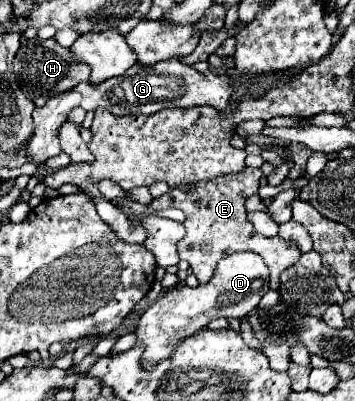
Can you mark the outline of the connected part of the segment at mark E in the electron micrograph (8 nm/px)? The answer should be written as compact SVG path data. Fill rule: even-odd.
M245 167L235 177L219 179L219 185L215 181L207 181L207 185L199 185L199 189L195 189L195 193L183 193L179 189L171 189L169 193L161 195L159 199L153 199L147 205L151 209L151 213L157 213L157 211L167 209L167 207L177 207L185 213L183 225L186 234L177 243L177 251L179 251L179 257L189 263L189 267L195 273L195 277L199 279L199 283L207 283L211 279L215 265L223 257L227 257L235 251L253 251L253 253L259 253L265 259L265 263L271 271L269 285L271 285L271 289L277 291L281 271L285 271L289 265L293 265L299 259L301 251L297 249L295 243L283 241L279 237L257 235L255 229L253 229L253 223L247 219L245 201L247 201L247 197L257 193L261 175L263 175L261 169Z

